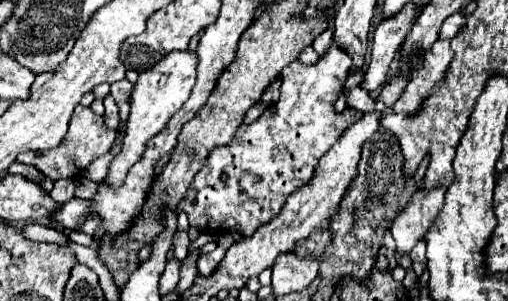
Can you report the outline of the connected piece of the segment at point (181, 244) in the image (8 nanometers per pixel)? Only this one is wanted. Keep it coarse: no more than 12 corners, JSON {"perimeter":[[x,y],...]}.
{"perimeter":[[178,213],[174,233],[174,257],[184,261],[188,255],[188,217]]}

